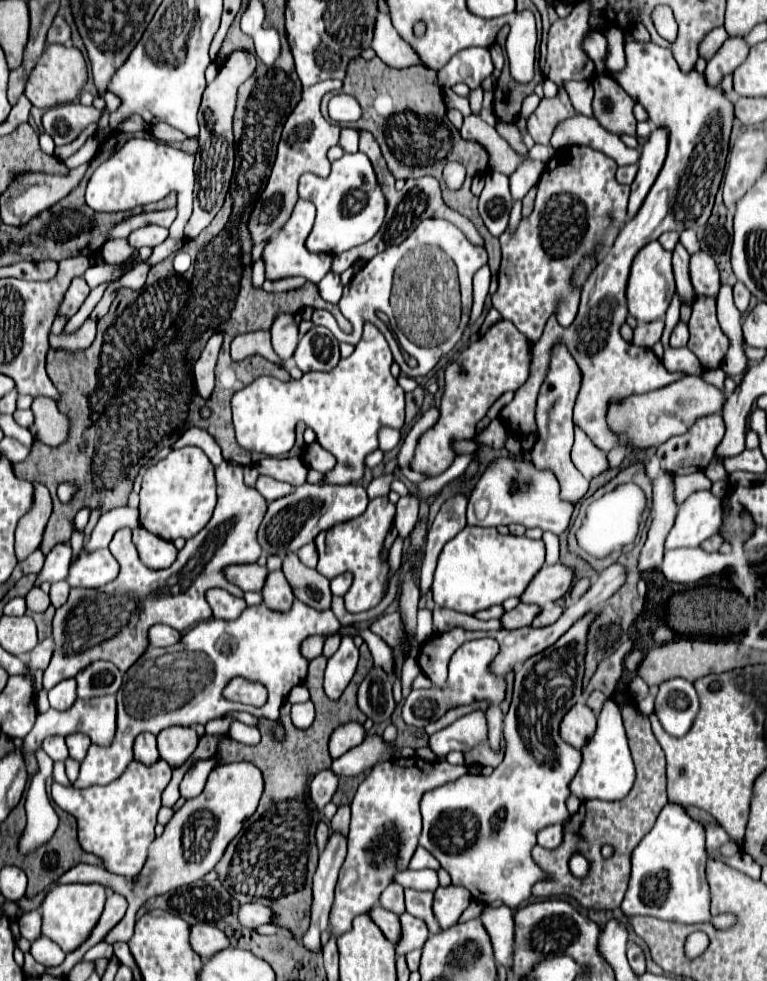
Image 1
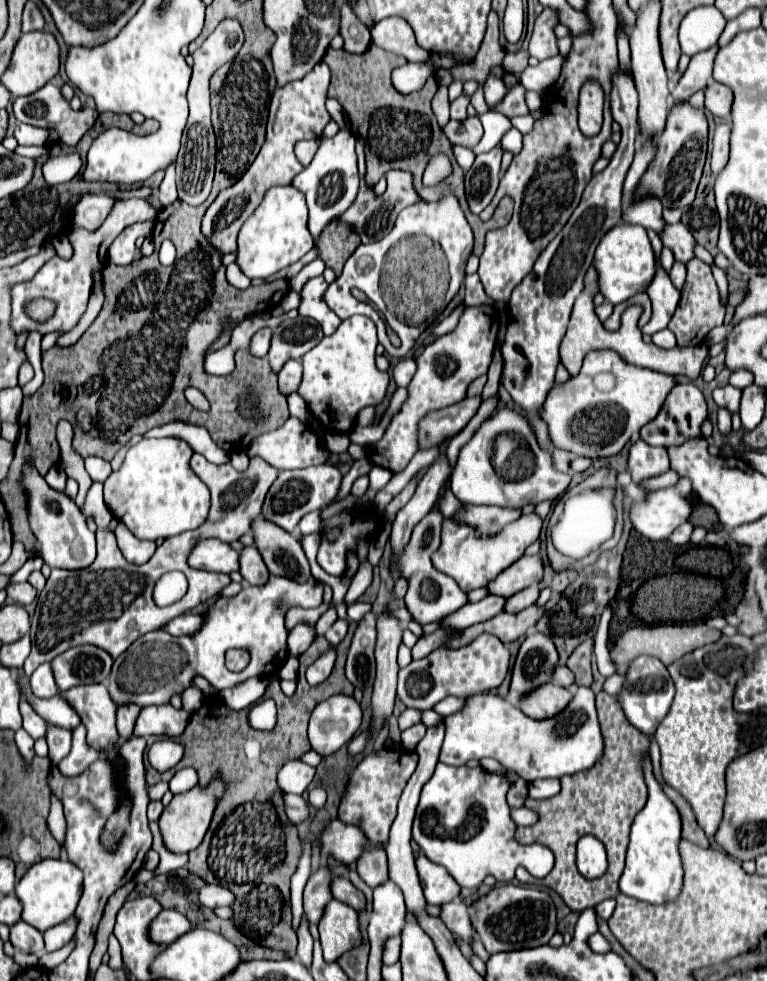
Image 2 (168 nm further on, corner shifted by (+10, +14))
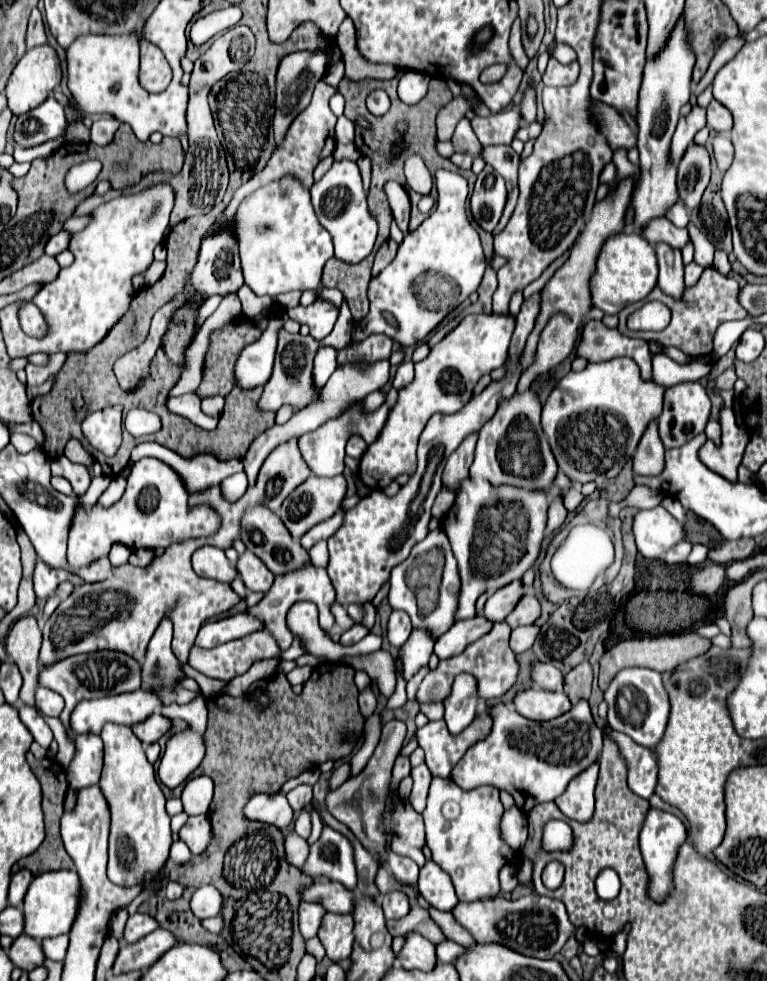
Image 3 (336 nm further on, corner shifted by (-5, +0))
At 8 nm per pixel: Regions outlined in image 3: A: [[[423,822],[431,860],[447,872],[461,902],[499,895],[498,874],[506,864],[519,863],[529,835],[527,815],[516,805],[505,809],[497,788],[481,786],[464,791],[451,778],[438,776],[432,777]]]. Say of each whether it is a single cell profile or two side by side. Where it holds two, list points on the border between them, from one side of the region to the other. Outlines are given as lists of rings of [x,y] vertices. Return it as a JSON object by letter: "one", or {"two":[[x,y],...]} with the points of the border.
{"A":{"two":[[505,809],[499,818],[500,837],[513,851],[521,853]]}}

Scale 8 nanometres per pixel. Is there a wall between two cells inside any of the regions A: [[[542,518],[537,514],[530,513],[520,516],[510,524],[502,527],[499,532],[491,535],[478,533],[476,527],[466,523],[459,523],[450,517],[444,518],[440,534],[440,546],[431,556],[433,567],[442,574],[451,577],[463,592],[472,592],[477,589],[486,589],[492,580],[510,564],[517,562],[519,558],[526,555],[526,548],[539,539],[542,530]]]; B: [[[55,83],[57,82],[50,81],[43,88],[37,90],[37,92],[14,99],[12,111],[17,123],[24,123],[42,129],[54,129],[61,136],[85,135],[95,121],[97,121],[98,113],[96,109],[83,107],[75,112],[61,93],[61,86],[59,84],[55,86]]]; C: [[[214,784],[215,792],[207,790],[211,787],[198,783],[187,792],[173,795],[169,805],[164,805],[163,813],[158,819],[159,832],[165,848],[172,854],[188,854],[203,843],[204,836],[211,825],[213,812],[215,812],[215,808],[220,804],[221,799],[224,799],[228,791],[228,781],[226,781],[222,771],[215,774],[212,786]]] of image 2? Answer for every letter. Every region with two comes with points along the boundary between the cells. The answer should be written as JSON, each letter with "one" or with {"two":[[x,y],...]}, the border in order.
{"A":"one","B":"one","C":"one"}

